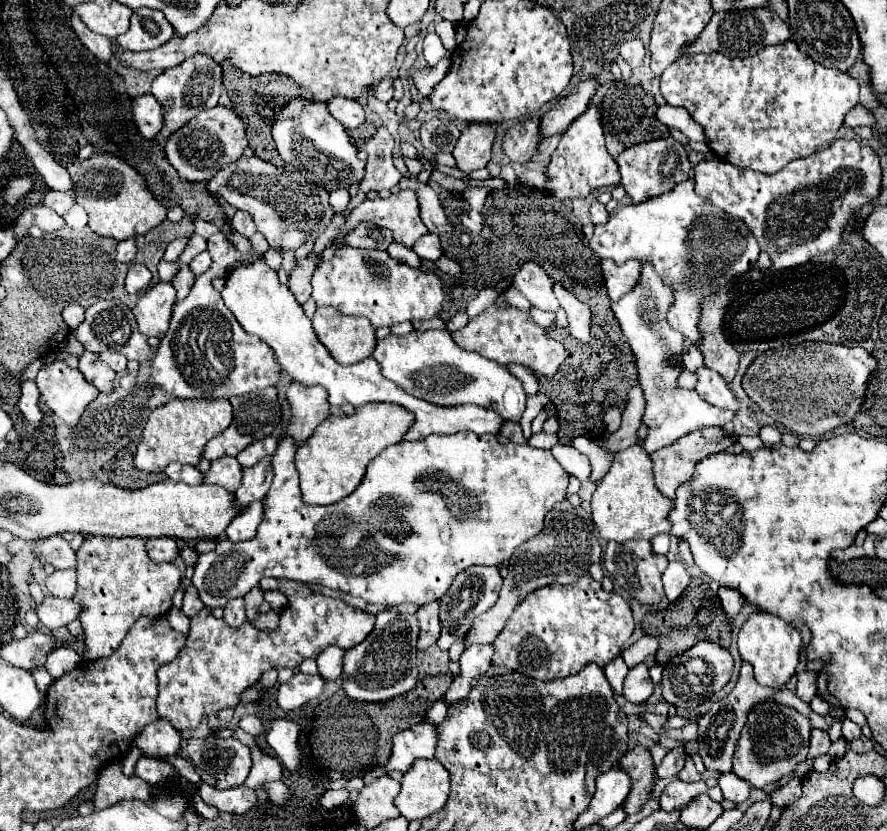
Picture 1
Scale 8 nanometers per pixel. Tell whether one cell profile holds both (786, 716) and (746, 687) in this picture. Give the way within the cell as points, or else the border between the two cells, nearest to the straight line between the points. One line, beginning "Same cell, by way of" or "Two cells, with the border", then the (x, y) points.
Two cells, with the border (747, 722), (747, 715), (750, 714), (751, 709), (757, 703), (775, 700), (782, 705), (789, 705), (797, 709), (797, 711), (811, 721), (812, 727)

